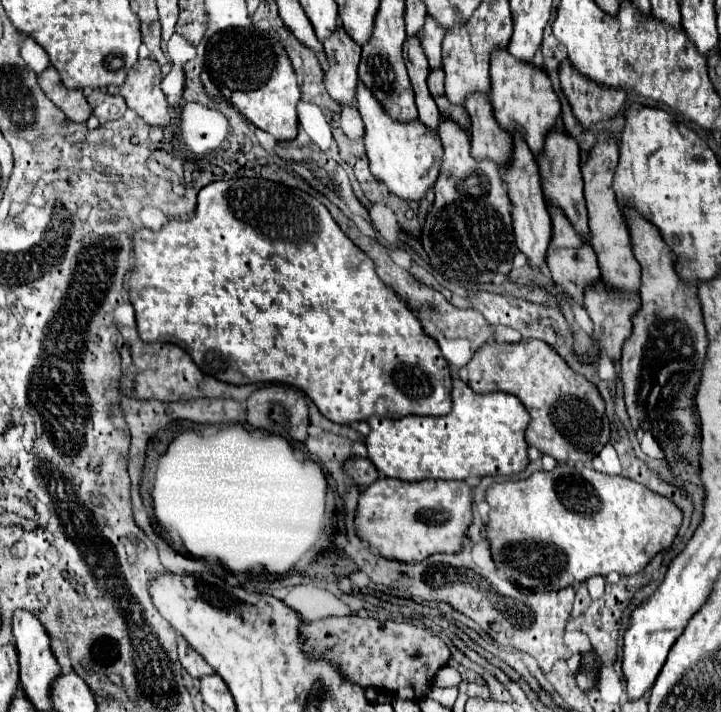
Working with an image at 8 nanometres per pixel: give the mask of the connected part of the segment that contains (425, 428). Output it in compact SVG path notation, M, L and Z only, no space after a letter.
M460 377L452 379L452 413L446 417L416 417L408 415L402 419L370 417L370 435L366 437L368 457L386 477L396 477L402 481L422 481L422 479L468 479L482 475L514 475L522 473L528 465L528 445L524 431L530 423L530 415L524 405L510 393L478 395Z

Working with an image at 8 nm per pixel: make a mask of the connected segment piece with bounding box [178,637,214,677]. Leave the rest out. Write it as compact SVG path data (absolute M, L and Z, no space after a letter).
M178 637L178 657L182 667L192 675L192 677L202 677L202 675L210 675L214 673L210 665L206 665L206 661L202 659L202 655L198 655L188 643L186 639Z

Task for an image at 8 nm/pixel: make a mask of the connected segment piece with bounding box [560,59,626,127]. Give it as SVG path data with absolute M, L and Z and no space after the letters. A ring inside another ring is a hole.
M568 59L560 63L560 85L572 105L574 115L584 127L614 117L626 99L624 89L604 87L590 81L586 75L576 71Z

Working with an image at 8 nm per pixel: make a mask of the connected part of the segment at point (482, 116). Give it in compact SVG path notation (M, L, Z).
M472 93L466 97L464 107L470 115L470 139L472 139L472 157L474 159L492 159L500 167L510 161L512 137L504 131L484 93Z

